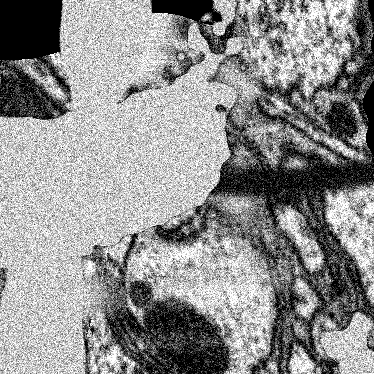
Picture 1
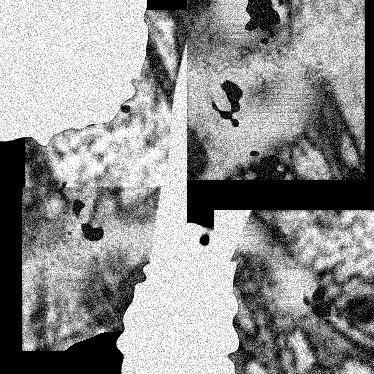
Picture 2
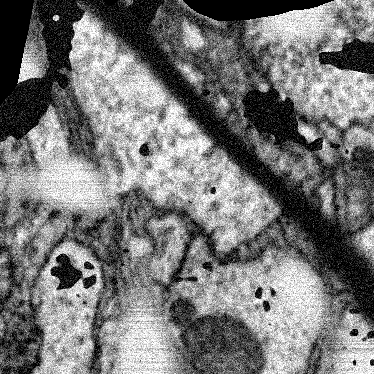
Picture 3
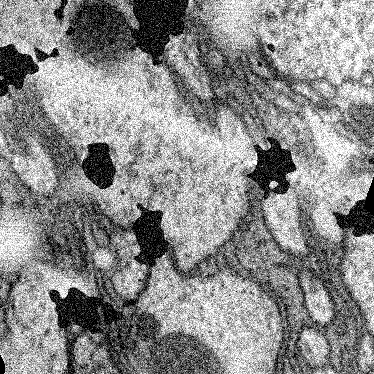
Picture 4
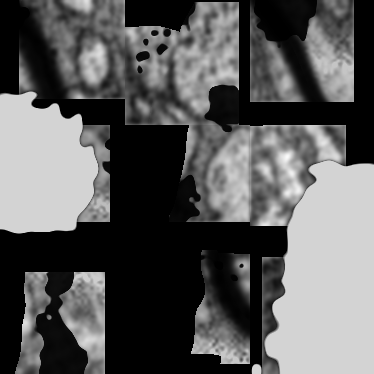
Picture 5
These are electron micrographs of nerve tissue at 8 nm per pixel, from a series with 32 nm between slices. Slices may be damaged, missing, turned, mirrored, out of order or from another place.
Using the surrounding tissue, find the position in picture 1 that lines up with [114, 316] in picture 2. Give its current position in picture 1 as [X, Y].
[141, 348]

